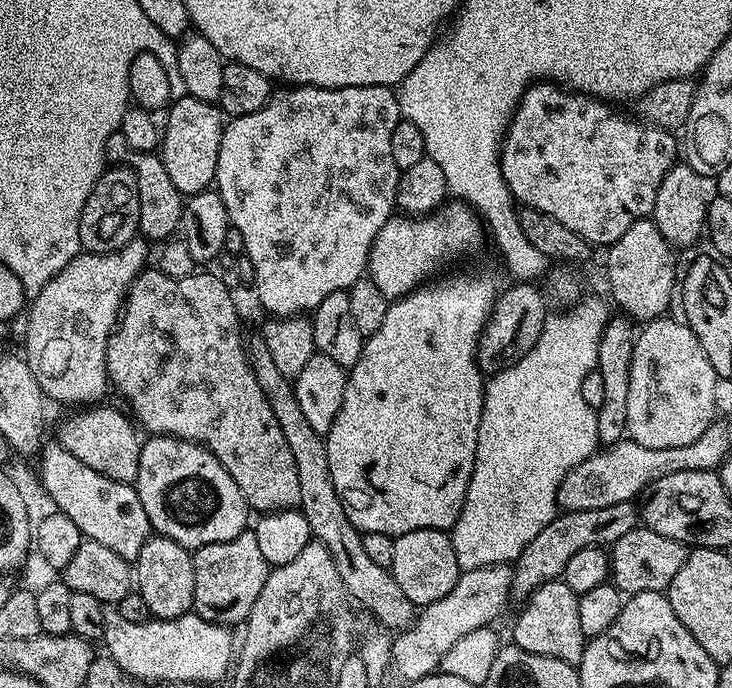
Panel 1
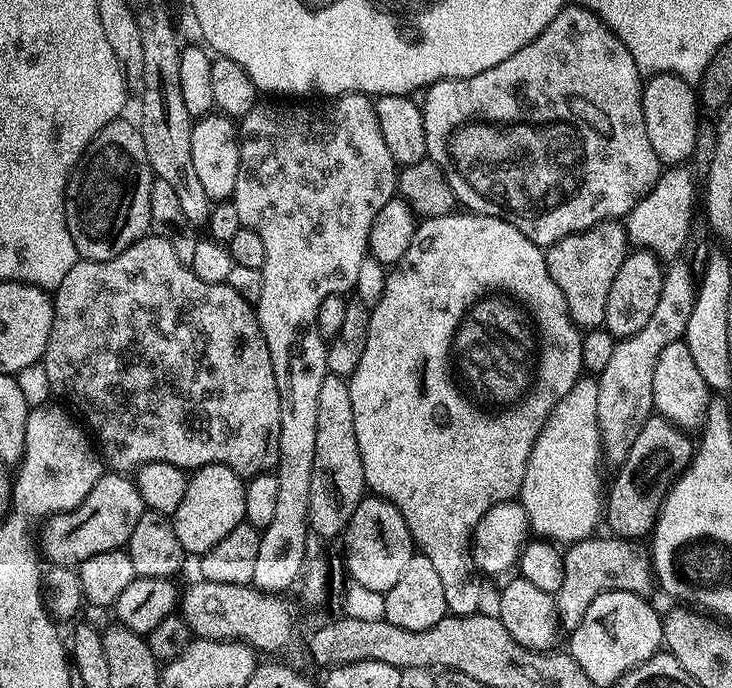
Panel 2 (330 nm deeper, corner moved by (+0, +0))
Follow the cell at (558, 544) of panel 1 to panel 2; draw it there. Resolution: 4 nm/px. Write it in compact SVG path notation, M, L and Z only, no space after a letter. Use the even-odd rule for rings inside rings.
M653 414L642 426L638 438L634 438L634 446L630 446L630 454L626 462L615 469L616 481L612 489L606 492L606 524L607 531L617 538L639 541L639 536L647 537L652 529L656 527L656 520L668 496L668 491L676 483L676 477L681 476L684 469L692 462L694 455L694 440L691 440L687 431L681 430L670 423L664 416Z

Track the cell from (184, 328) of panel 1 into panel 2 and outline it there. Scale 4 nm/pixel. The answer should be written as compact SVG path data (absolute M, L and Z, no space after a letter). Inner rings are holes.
M145 234L113 260L77 259L76 264L70 266L70 274L62 278L62 286L58 286L52 296L52 325L42 363L49 389L53 393L61 392L86 424L88 419L87 427L93 433L100 432L98 448L105 465L113 472L128 474L137 466L148 464L151 460L170 462L170 466L185 470L205 468L208 464L221 464L234 470L234 474L242 478L262 476L275 469L280 433L280 395L278 382L274 378L274 366L270 362L270 350L260 329L255 307L247 304L228 283L211 284L202 282L202 278L194 278L191 268L178 262L178 254L174 254L174 246L165 236Z

